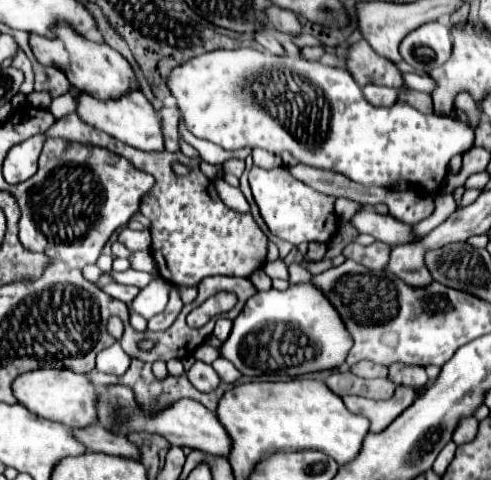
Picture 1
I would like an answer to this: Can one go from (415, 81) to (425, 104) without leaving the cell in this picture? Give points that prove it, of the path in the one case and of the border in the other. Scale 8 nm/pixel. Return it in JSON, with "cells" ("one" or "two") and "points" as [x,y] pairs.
{"cells":"two","points":[[408,89],[417,90],[418,92],[425,92],[431,95]]}

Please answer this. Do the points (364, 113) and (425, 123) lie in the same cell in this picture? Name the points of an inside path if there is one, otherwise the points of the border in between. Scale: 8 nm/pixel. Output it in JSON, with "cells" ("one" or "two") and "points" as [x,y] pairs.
{"cells":"one","points":[[363,114],[389,120]]}

